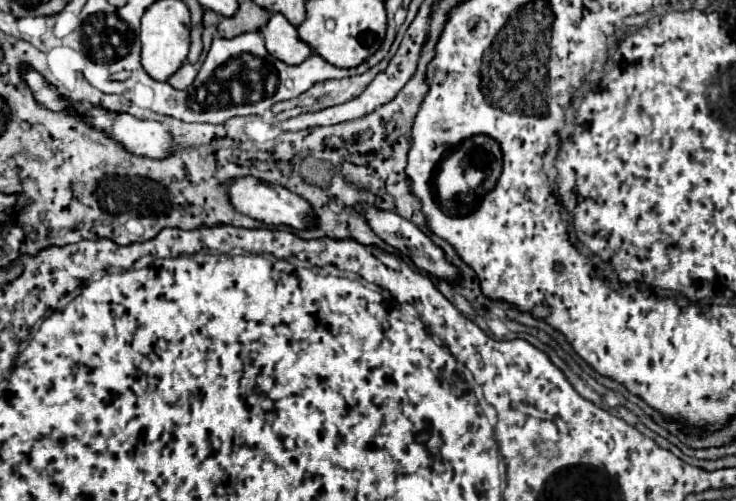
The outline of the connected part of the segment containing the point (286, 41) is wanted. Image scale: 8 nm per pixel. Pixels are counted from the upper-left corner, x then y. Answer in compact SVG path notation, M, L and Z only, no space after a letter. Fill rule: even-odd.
M274 13L270 17L266 27L262 29L262 35L266 39L268 53L288 65L298 65L310 55L310 47L302 43L296 27L290 25L288 19L280 13Z

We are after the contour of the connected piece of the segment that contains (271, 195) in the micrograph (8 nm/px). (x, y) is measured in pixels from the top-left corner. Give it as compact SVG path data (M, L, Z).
M240 177L240 179L232 181L230 201L240 213L244 213L256 221L262 221L266 225L288 225L292 229L314 227L314 209L310 207L310 203L306 203L306 199L302 199L300 195L294 195L292 191L288 191L284 187L268 185L254 177Z

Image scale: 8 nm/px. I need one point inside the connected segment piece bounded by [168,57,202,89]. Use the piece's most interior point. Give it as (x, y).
(187, 73)

